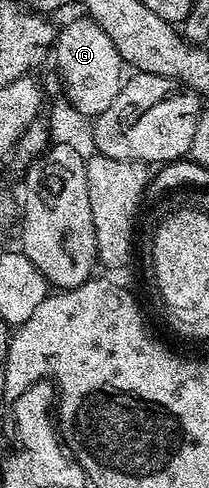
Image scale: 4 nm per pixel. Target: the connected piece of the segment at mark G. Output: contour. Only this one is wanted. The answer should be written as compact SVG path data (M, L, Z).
M80 16L57 31L55 54L65 99L89 118L99 116L104 110L108 110L124 83L124 65L108 34L91 18Z

